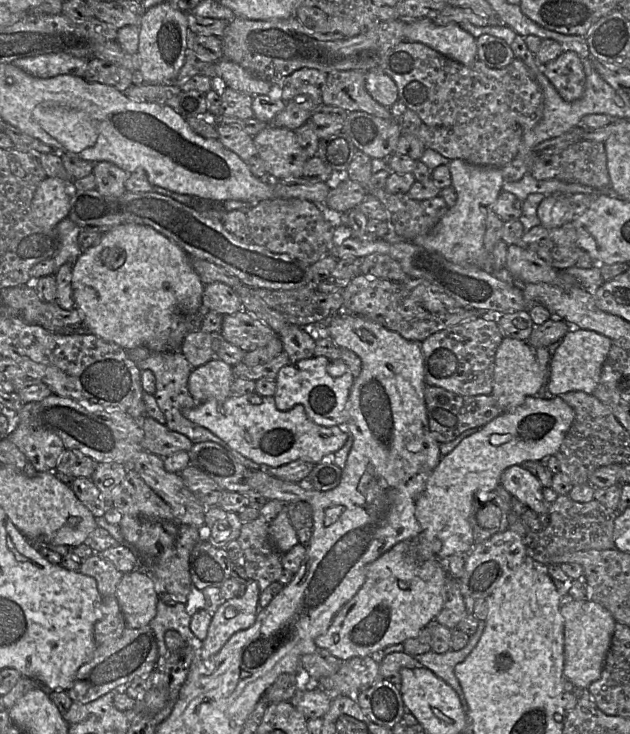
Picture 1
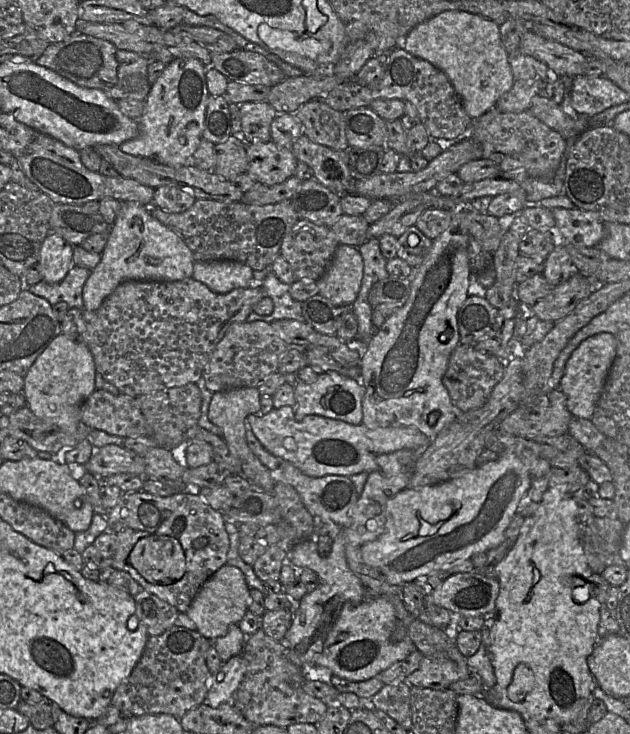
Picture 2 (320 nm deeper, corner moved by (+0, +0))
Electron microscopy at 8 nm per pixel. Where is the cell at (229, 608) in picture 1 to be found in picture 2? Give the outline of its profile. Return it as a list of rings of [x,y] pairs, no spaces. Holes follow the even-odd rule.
[[[236,655],[224,662],[221,668],[212,673],[205,703],[216,708],[233,700],[245,674],[245,659]]]

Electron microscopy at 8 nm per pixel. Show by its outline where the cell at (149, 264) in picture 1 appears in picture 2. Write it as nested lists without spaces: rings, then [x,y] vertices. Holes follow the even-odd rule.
[[[122,202],[110,227],[107,244],[99,264],[91,270],[83,286],[83,309],[97,310],[103,301],[125,281],[173,282],[192,277],[195,260],[184,240],[154,218],[149,207],[137,202]]]

